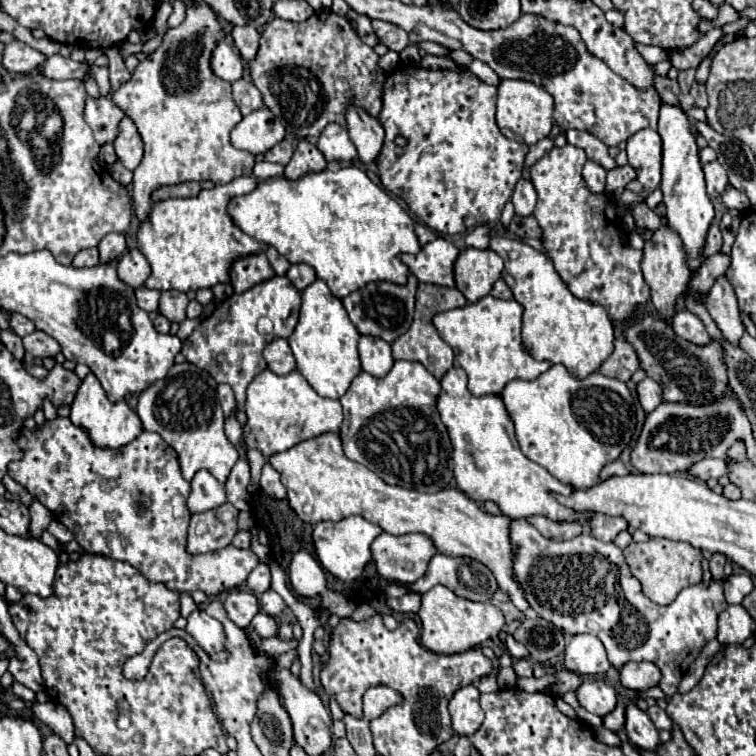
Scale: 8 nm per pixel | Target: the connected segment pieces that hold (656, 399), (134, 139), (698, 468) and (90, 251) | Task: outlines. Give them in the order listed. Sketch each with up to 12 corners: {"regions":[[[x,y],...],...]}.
{"regions":[[[651,378],[637,384],[639,404],[649,414],[663,402],[661,386]],[[123,116],[113,148],[125,168],[135,170],[143,142],[135,122]],[[705,458],[687,474],[709,480],[727,474],[725,460]],[[97,248],[79,250],[73,258],[75,268],[97,266]]]}

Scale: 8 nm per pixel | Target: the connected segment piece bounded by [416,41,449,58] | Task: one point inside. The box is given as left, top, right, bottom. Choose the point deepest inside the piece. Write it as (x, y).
(431, 48)

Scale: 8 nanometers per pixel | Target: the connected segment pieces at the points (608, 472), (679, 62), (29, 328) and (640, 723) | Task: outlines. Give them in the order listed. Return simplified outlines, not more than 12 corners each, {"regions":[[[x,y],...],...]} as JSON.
{"regions":[[[621,460],[609,462],[601,470],[601,480],[609,476],[623,476],[629,470]],[[721,28],[701,36],[693,46],[675,48],[669,60],[677,70],[697,68],[723,36]],[[11,314],[11,330],[17,336],[27,336],[35,324],[23,314]],[[629,698],[625,704],[625,732],[639,748],[659,744],[657,728]]]}

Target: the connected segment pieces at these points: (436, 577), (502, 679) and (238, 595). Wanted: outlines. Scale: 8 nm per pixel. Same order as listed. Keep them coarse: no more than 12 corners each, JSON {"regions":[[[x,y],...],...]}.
{"regions":[[[435,554],[415,592],[447,586],[471,602],[497,592],[491,570],[471,558]],[[501,668],[497,682],[505,688],[513,686],[517,676],[513,668]],[[231,590],[225,598],[229,618],[247,628],[261,610],[251,592]]]}

